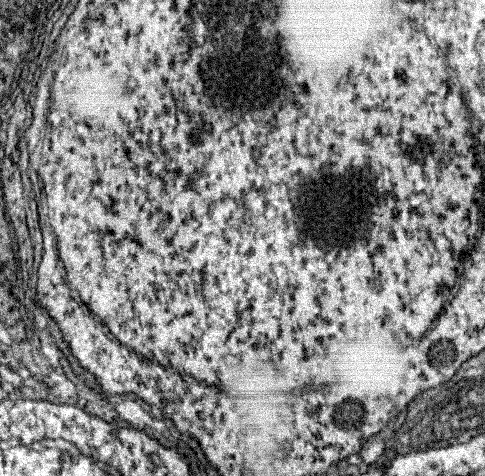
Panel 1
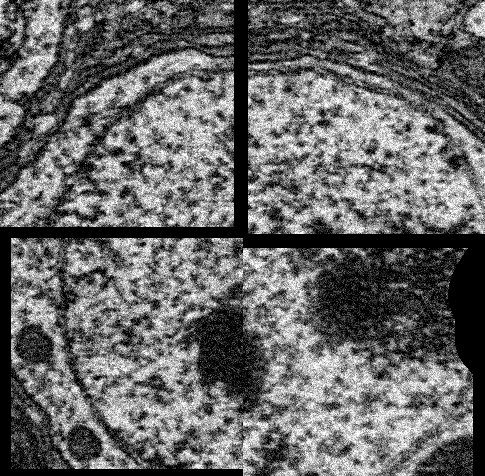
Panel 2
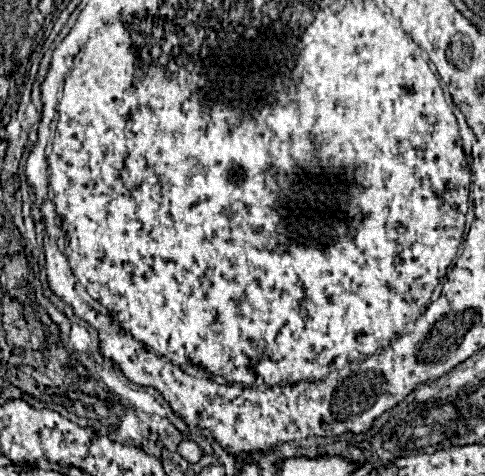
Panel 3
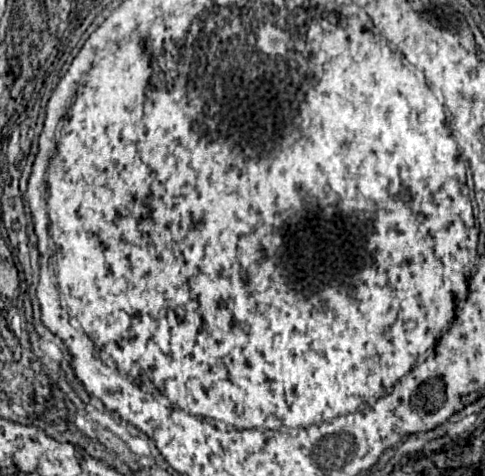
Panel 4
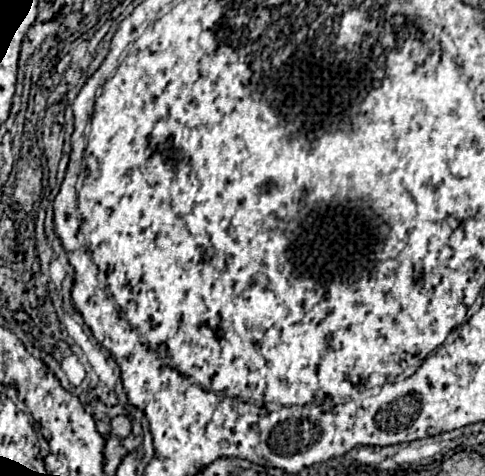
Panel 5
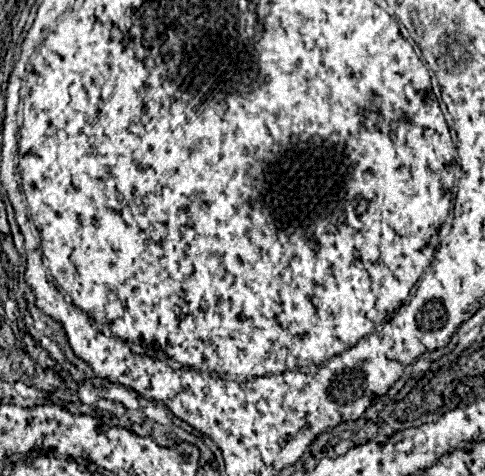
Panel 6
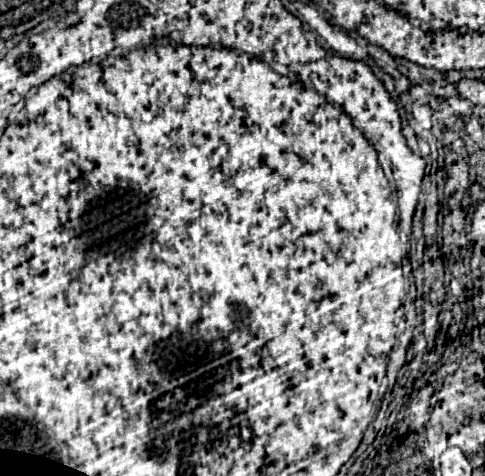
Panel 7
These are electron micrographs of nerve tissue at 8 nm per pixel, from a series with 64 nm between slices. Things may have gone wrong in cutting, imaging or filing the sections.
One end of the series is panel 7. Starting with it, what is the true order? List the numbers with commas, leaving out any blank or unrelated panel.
7, 1, 2, 6, 4, 5, 3

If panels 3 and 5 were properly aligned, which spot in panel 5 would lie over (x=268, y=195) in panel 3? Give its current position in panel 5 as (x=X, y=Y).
(x=293, y=214)

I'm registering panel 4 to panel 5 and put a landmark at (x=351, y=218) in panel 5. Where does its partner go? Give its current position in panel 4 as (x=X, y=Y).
(x=328, y=221)

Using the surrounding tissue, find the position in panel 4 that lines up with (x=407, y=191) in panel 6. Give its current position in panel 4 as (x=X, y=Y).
(x=423, y=272)

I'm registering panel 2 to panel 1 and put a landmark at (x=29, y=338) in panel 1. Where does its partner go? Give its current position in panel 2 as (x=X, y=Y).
(x=128, y=28)

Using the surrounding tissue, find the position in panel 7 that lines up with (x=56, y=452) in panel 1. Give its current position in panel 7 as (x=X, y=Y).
(x=418, y=11)

